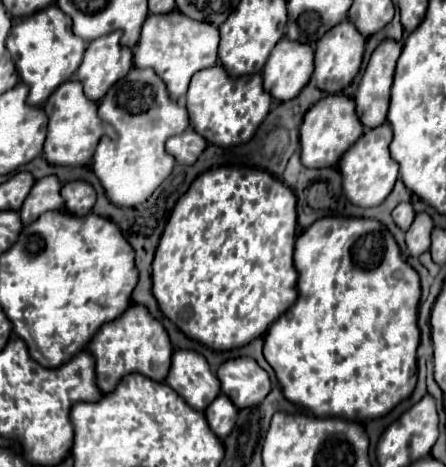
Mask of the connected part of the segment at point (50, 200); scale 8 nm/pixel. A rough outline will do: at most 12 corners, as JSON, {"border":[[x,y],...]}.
{"border":[[57,176],[37,180],[19,210],[23,224],[61,210]]}

